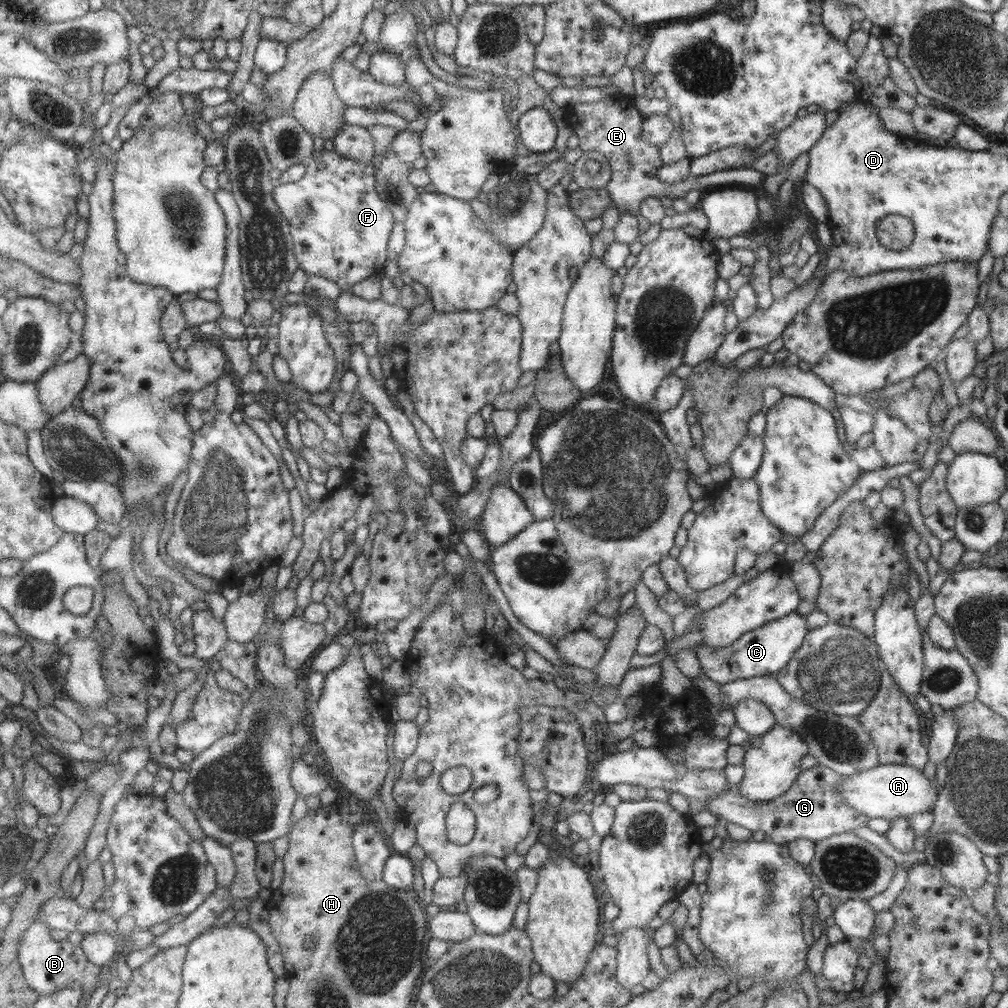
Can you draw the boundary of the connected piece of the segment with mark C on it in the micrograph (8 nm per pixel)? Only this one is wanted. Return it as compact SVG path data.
M793 610L787 615L781 615L775 620L762 624L759 628L744 632L727 646L712 649L707 645L697 645L694 653L705 676L717 684L725 684L737 679L773 675L787 664L787 661L793 656L794 650L801 646L808 633L805 617Z

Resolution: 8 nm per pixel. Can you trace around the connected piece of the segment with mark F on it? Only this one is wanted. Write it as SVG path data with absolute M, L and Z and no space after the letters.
M328 144L315 151L308 162L306 175L299 182L281 182L274 197L290 222L302 268L308 275L323 276L347 291L385 266L396 216L377 192L375 165L353 160Z

